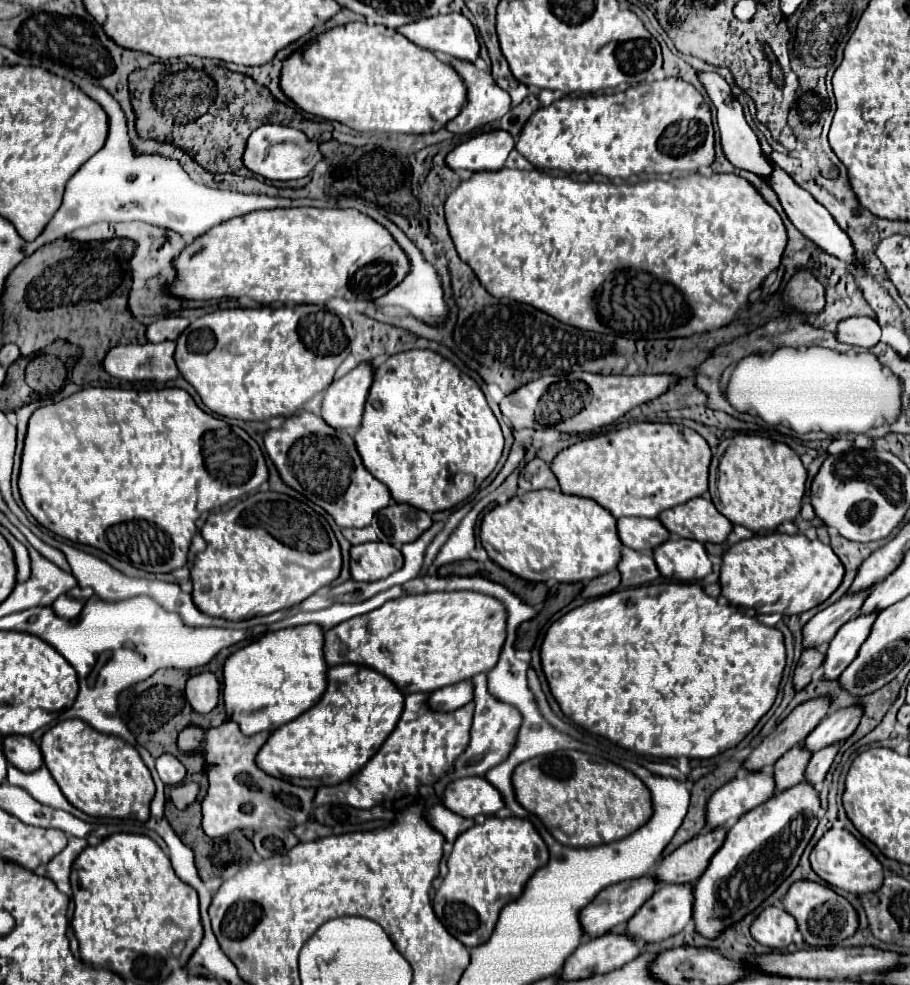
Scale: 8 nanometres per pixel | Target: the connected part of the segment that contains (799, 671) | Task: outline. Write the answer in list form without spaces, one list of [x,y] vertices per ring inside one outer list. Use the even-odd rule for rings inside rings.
[[[803,650],[803,656],[795,668],[795,678],[793,678],[795,690],[803,690],[811,682],[815,670],[823,666],[823,658],[825,654],[819,650]]]

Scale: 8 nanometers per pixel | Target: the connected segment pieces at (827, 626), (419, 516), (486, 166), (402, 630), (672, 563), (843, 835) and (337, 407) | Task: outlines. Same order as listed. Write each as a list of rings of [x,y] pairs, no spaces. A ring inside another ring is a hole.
[[[871,588],[859,590],[857,594],[845,594],[839,602],[831,604],[829,608],[817,612],[803,628],[803,644],[809,648],[819,648],[825,650],[829,646],[829,642],[833,640],[833,636],[837,634],[837,630],[849,622],[851,618],[855,618],[855,614],[861,610],[863,600],[869,596]]]
[[[391,502],[387,508],[375,514],[371,526],[381,542],[401,548],[431,528],[431,516],[423,510],[415,510],[415,506]]]
[[[493,130],[479,134],[463,144],[459,144],[447,156],[447,166],[453,170],[469,168],[473,172],[499,170],[505,168],[509,152],[515,148],[515,140],[505,130]]]
[[[425,592],[425,594],[409,594],[409,596],[401,596],[401,598],[395,598],[395,600],[389,600],[385,602],[381,608],[365,614],[365,616],[355,616],[347,622],[341,622],[339,626],[331,628],[325,632],[325,660],[329,666],[337,666],[337,664],[363,664],[363,666],[369,666],[369,668],[375,668],[377,672],[385,674],[387,678],[391,678],[395,682],[395,686],[403,692],[403,694],[413,694],[413,692],[435,692],[443,686],[449,686],[449,684],[457,684],[461,680],[469,680],[473,678],[475,674],[479,672],[489,672],[497,660],[499,660],[499,654],[501,654],[501,648],[503,648],[503,642],[507,638],[507,610],[503,610],[503,604],[487,594],[481,594],[481,592]]]
[[[667,540],[653,552],[659,572],[671,580],[697,582],[711,574],[711,560],[701,542]]]
[[[831,828],[829,832],[825,832],[823,838],[815,844],[815,848],[811,852],[811,866],[831,886],[837,886],[837,888],[853,892],[853,894],[875,892],[883,884],[883,868],[881,868],[879,860],[871,854],[869,848],[865,848],[847,830]]]
[[[357,366],[325,390],[321,418],[333,428],[357,428],[361,424],[363,404],[373,382],[373,366]]]

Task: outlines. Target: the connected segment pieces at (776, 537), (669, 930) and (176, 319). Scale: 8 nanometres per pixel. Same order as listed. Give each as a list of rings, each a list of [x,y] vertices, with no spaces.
[[[771,532],[771,534],[755,534],[749,540],[741,540],[733,544],[725,554],[723,554],[723,566],[721,566],[721,594],[729,600],[733,606],[743,606],[743,608],[753,608],[757,614],[801,614],[817,604],[823,604],[841,584],[843,580],[843,564],[835,556],[829,544],[823,544],[821,540],[809,540],[805,534],[781,534],[781,532]]]
[[[679,884],[679,886],[659,886],[655,894],[639,908],[639,912],[627,922],[627,934],[643,940],[643,942],[659,942],[677,932],[681,932],[693,914],[693,884]]]
[[[167,316],[157,322],[153,322],[147,328],[147,340],[149,342],[165,342],[165,340],[177,340],[179,334],[189,326],[189,320],[183,316]]]

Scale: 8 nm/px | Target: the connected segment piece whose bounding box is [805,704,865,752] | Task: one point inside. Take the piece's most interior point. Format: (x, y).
(843, 723)

